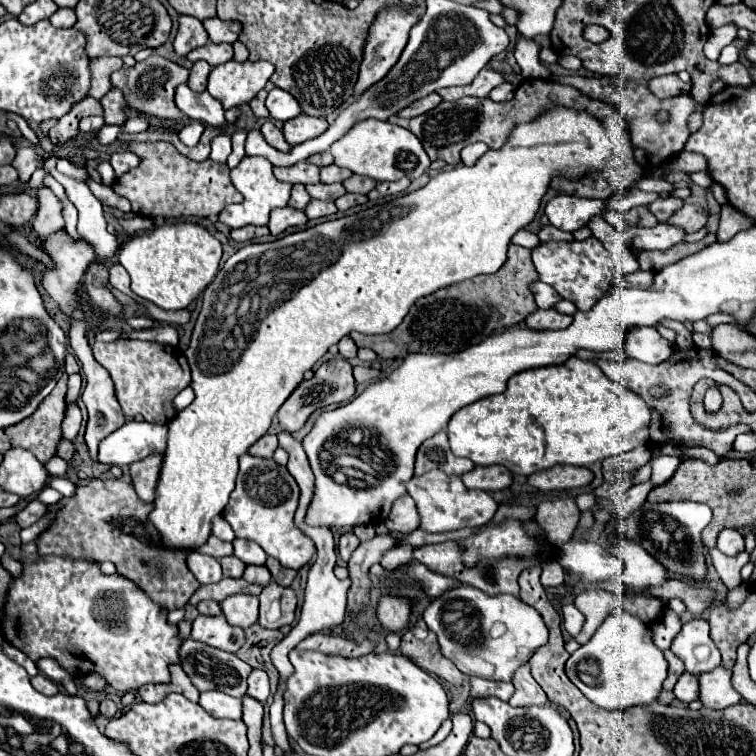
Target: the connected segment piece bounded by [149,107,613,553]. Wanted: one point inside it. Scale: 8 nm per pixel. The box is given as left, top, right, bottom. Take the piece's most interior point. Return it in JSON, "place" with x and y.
{"place":[273,310]}

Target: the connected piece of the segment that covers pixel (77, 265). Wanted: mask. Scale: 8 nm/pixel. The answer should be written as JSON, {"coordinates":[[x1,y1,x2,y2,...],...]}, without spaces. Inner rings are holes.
{"coordinates":[[59,229,59,233,51,233,45,241,43,241,43,247,45,255,51,257,51,261,55,263,55,267,47,267,43,265,41,261,33,259,33,265,39,265,41,267,41,285,45,287,45,291,53,297,53,301,61,307,61,311,69,317,73,317,73,311,77,307,77,293,79,293,79,281,83,279,83,273,85,273,85,267,97,259,97,253,95,253,95,247,85,241,85,239,73,239,65,229]]}

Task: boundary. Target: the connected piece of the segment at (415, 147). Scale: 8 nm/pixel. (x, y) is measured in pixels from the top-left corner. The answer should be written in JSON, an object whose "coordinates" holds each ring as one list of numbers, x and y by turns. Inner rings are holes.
{"coordinates":[[365,119,351,127,339,141,331,145,331,155,335,157,335,165,347,167,357,175,371,177,375,181,399,181,401,177,417,179,427,173,431,165,421,141,411,131,379,119]]}

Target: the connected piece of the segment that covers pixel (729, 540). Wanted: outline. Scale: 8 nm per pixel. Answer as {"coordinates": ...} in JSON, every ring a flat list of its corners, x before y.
{"coordinates":[[723,529,717,537,717,549,729,557,741,553,745,549,743,535,737,529]]}

